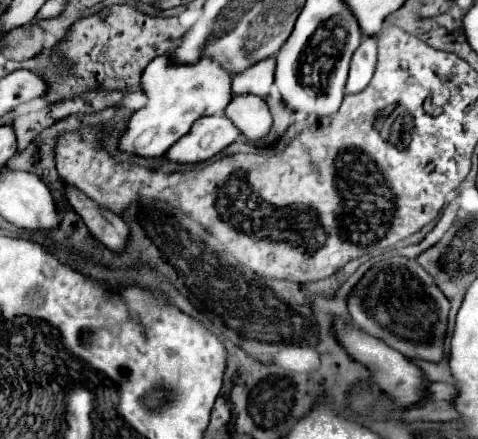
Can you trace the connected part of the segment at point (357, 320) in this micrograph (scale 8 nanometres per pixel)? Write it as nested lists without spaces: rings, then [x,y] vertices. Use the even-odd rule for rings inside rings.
[[[394,256],[376,262],[348,298],[348,310],[356,328],[384,340],[408,358],[438,362],[444,356],[444,336],[450,304],[432,276],[414,260]],[[420,302],[420,312],[416,304]]]

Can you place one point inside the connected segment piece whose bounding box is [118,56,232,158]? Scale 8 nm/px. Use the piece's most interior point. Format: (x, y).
(177, 95)

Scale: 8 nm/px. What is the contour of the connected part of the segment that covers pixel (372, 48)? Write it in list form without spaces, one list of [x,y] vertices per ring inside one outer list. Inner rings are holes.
[[[364,38],[360,48],[352,56],[346,92],[348,94],[362,92],[374,74],[374,66],[376,66],[376,38]]]

